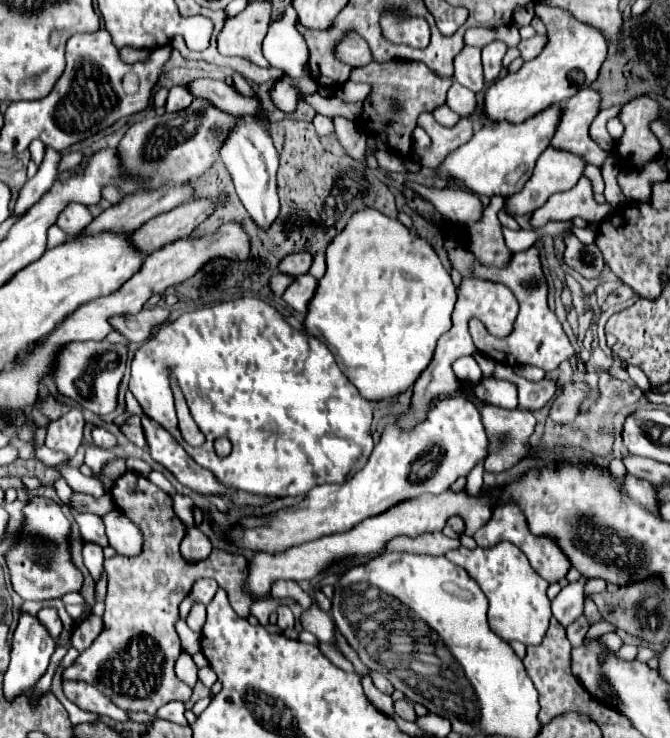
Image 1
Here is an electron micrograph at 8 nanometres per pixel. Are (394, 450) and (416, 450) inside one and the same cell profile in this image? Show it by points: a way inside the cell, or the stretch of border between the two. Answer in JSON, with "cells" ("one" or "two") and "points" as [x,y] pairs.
{"cells":"one","points":[[401,454]]}

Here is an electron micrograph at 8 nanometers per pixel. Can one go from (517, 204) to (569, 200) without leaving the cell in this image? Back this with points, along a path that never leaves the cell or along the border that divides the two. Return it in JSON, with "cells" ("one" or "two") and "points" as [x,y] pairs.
{"cells":"two","points":[[530,214],[538,209],[538,207],[545,205],[552,195],[572,190],[584,176]]}

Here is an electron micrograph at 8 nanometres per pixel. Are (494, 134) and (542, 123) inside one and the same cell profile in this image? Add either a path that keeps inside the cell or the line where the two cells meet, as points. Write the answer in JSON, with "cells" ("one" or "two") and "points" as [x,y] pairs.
{"cells":"one","points":[[518,128]]}

